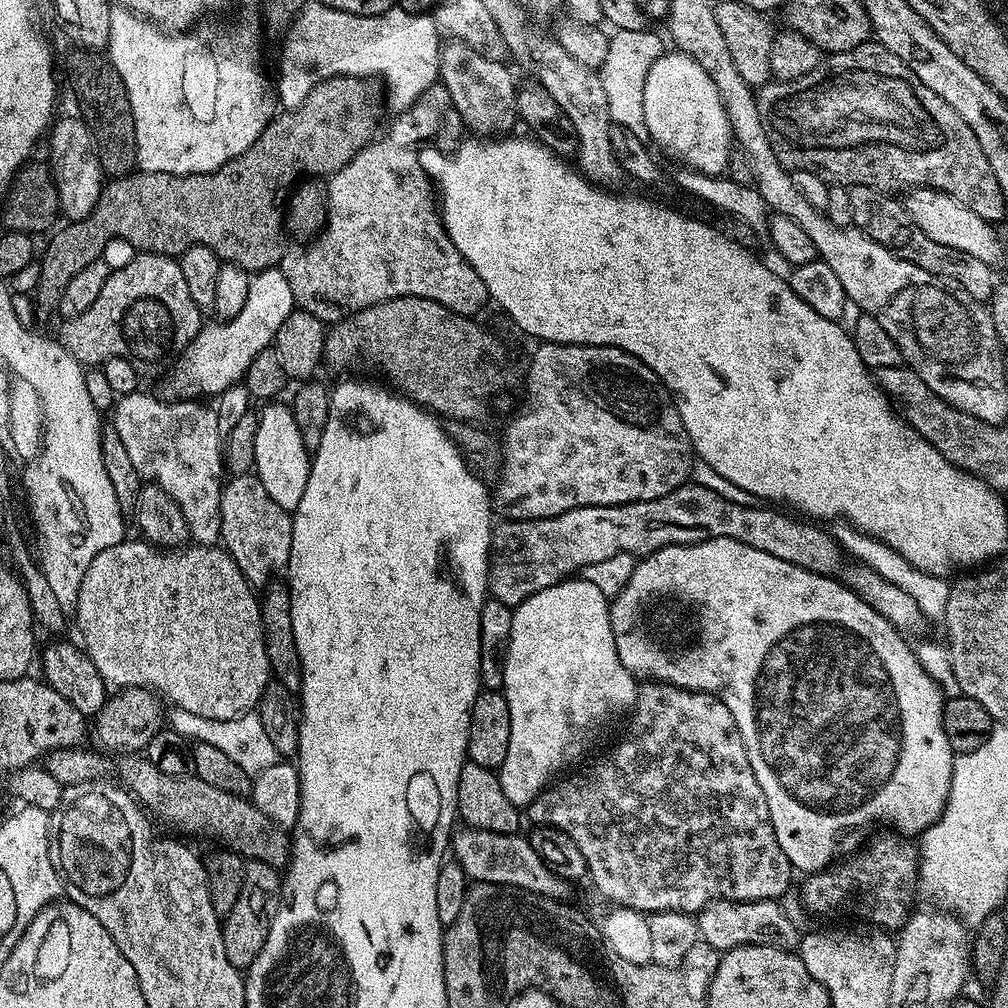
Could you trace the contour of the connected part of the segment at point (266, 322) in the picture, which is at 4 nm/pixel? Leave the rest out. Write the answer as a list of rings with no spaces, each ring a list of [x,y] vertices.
[[[279,267],[255,273],[250,279],[250,294],[246,294],[242,314],[232,320],[205,323],[198,335],[175,357],[176,365],[168,376],[168,388],[173,397],[185,400],[208,398],[204,396],[215,398],[231,384],[243,381],[250,362],[275,341],[282,322],[286,322],[296,307],[290,282],[286,282]]]

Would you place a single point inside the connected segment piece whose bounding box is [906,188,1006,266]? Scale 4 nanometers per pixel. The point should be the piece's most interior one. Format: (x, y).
(939, 216)

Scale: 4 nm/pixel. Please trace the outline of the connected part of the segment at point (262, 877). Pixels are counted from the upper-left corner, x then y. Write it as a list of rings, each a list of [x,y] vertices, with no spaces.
[[[248,860],[245,863],[242,890],[238,894],[238,902],[234,902],[234,906],[222,920],[226,958],[230,958],[235,968],[247,970],[254,962],[254,958],[258,958],[266,942],[268,921],[277,903],[281,883],[281,873],[271,868],[266,862]]]

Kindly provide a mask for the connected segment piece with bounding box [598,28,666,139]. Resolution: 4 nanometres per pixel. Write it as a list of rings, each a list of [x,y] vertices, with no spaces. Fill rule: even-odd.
[[[617,29],[610,37],[607,46],[606,58],[599,68],[599,81],[605,91],[607,112],[612,121],[619,127],[628,128],[641,139],[648,136],[645,126],[645,114],[642,111],[642,93],[645,90],[645,80],[650,66],[662,56],[666,45],[661,38],[649,29],[642,31],[622,31]]]

